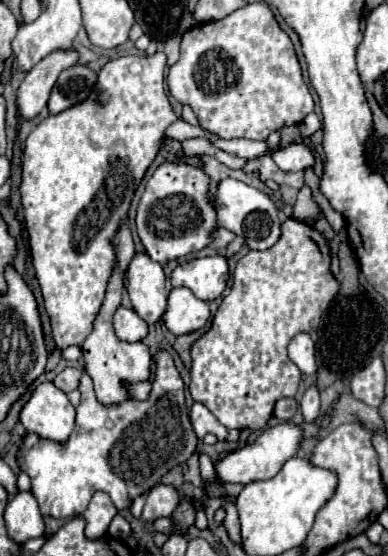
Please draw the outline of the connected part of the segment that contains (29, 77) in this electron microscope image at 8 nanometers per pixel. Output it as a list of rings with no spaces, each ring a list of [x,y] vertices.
[[[76,50],[54,52],[26,74],[24,82],[16,92],[16,108],[22,120],[34,120],[46,108],[56,76],[64,68],[68,68],[68,64],[76,62],[78,62]]]

